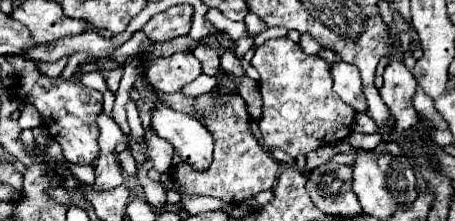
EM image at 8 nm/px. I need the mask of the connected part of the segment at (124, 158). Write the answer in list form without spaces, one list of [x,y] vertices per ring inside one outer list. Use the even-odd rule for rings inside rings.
[[[131,152],[117,154],[117,158],[119,158],[119,166],[121,166],[127,174],[135,174],[135,170],[137,170],[137,162],[135,162],[135,158],[131,156]]]

